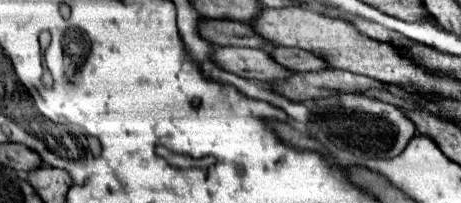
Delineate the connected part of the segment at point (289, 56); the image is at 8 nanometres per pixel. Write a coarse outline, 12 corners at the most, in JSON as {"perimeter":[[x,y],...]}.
{"perimeter":[[275,46],[269,56],[291,72],[327,64],[301,48]]}

